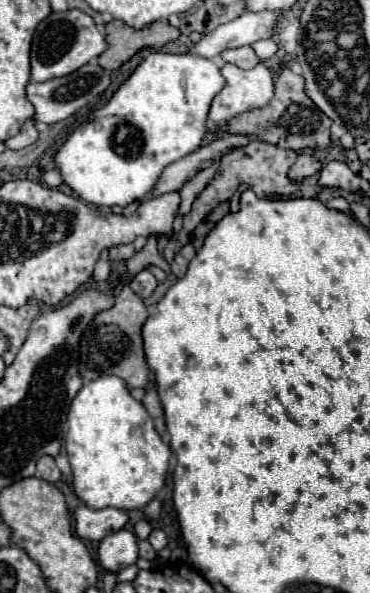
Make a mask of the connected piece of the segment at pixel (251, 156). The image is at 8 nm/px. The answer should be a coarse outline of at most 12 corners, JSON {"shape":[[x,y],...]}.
{"shape":[[253,140],[229,152],[215,180],[193,202],[171,264],[191,232],[241,184],[259,198],[293,194],[287,170],[297,152]]}

